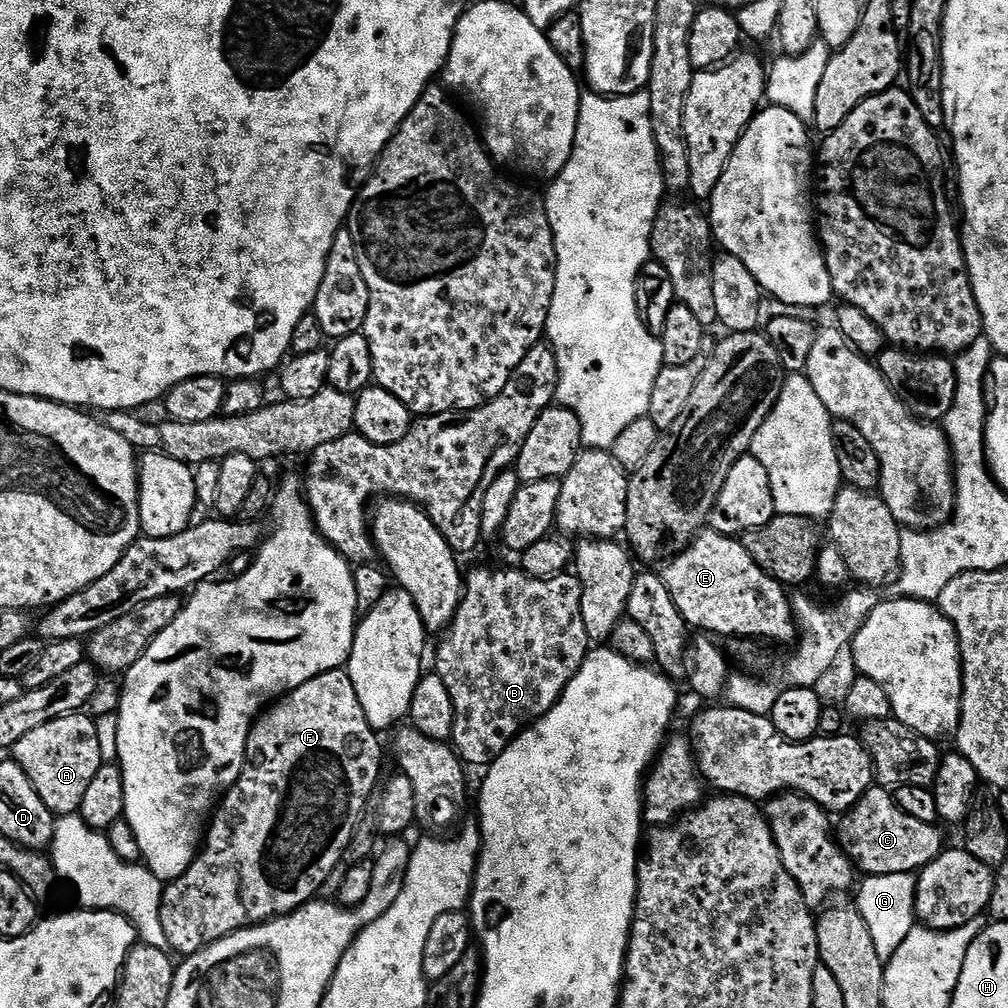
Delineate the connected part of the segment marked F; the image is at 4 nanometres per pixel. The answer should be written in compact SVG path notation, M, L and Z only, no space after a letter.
M335 668L326 674L318 674L318 678L310 678L302 686L281 696L267 710L255 717L252 732L246 742L246 754L244 755L244 769L234 782L229 792L224 793L210 823L206 828L206 835L202 841L202 847L196 854L196 860L178 879L171 881L165 887L164 897L160 913L162 914L162 930L166 930L166 942L177 957L187 958L198 954L204 948L209 948L214 942L226 938L243 928L252 928L255 924L265 924L267 920L275 920L278 916L288 916L296 912L306 903L309 903L321 895L326 878L335 868L341 867L344 852L350 846L352 836L356 829L361 827L360 815L368 804L368 799L377 791L380 780L380 763L384 760L384 752L380 749L381 737L375 728L366 722L366 710L362 710L362 702L358 702L358 694L354 694L354 682L350 682L347 671L344 668Z

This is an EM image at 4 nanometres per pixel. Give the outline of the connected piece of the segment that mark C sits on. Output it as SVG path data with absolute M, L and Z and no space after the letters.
M873 786L839 820L834 835L844 855L864 876L915 873L934 862L934 858L938 858L946 848L944 836L936 824L910 818L906 810L896 805L895 795L889 789L879 786Z

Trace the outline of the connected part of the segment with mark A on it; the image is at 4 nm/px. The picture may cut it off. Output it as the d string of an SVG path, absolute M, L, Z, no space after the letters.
M88 714L59 716L54 722L46 722L46 726L38 726L38 730L30 730L16 744L14 758L26 772L26 778L34 782L34 790L38 790L42 802L57 817L79 813L82 797L104 763L96 721Z

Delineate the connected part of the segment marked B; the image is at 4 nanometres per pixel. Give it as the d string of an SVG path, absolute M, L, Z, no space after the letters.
M476 568L472 573L465 575L462 580L460 605L458 606L452 623L439 637L440 645L436 648L435 675L442 678L446 690L450 690L450 702L454 702L454 730L452 731L451 747L465 765L481 764L487 766L493 760L497 760L510 746L510 742L530 724L536 723L543 718L560 700L566 686L578 674L582 662L590 651L590 641L586 634L586 622L582 622L582 592L580 590L580 578L575 574L565 574L554 578L534 578L528 576L522 570L512 568L500 568L495 572L492 568Z

